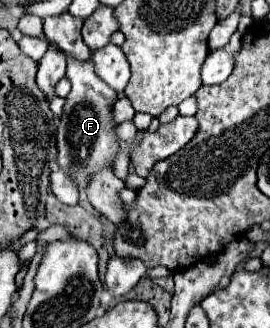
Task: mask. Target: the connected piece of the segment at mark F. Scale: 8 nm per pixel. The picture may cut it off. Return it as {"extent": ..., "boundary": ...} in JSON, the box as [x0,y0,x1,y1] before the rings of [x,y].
{"extent":[57,54,117,188],"boundary":[[[65,54],[67,58],[67,78],[73,84],[63,116],[61,126],[57,132],[57,144],[59,144],[59,166],[67,168],[73,176],[73,180],[79,184],[79,188],[85,188],[89,176],[97,172],[97,168],[111,166],[117,142],[115,142],[115,124],[111,106],[115,104],[117,94],[95,76],[93,72],[93,60],[77,60],[71,54]]]}

